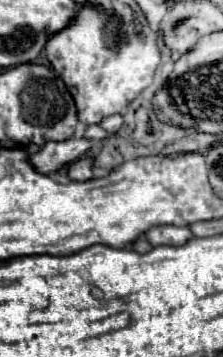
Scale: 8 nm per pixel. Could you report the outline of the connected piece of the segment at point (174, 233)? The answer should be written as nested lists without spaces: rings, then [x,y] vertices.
[[[160,225],[154,227],[146,233],[146,239],[150,241],[152,247],[158,245],[172,245],[172,247],[180,247],[186,245],[192,239],[192,233],[188,227],[174,227],[174,225]]]

